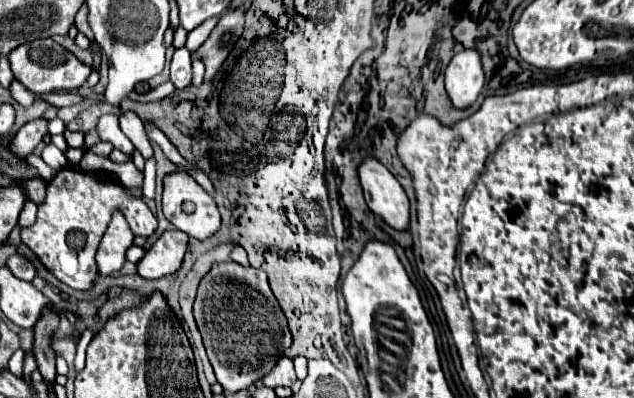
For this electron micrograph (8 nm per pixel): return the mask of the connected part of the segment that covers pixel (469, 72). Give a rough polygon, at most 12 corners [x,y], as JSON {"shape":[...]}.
{"shape":[[476,50],[458,52],[446,68],[454,108],[474,104],[484,86]]}

